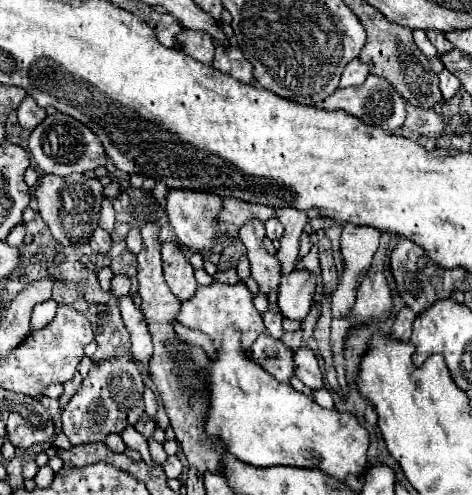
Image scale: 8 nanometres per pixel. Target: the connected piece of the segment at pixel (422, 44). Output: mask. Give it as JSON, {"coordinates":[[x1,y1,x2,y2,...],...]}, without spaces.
{"coordinates":[[414,30,414,42,416,42,416,46,418,46,418,48,428,56,428,58,436,56,436,48,430,44,430,40,428,40,428,36,426,36,424,30]]}

